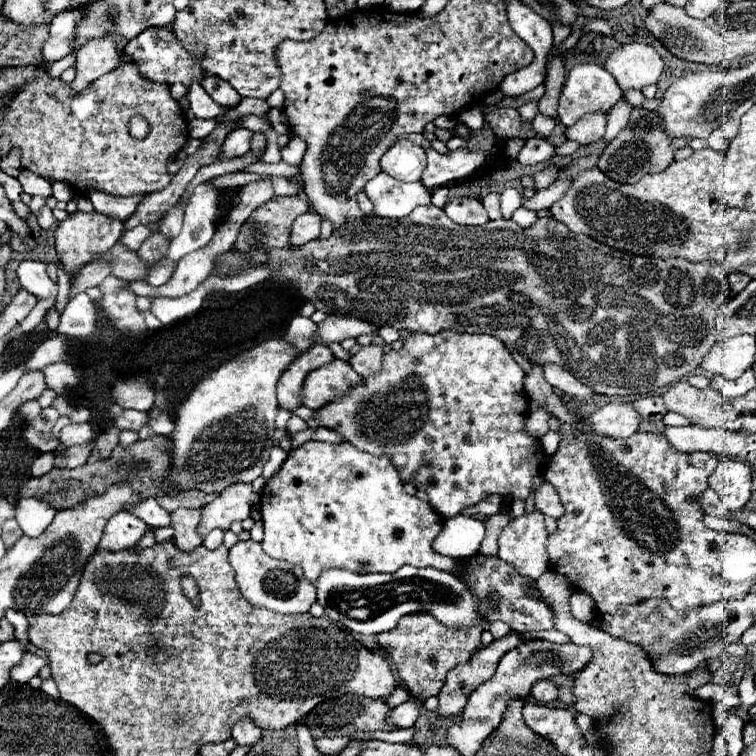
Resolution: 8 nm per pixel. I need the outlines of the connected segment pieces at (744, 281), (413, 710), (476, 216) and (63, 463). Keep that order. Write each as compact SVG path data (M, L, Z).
M730 273L730 275L728 275L728 281L730 281L732 293L736 295L736 293L740 293L752 279L750 279L748 275L744 275L744 273Z
M410 697L406 703L402 703L390 711L390 723L398 725L400 729L412 727L420 715L420 709L422 709L422 701L416 697Z
M456 197L444 207L444 211L458 225L484 225L488 221L482 201L472 197Z
M94 441L90 445L86 445L86 447L82 447L82 445L80 447L64 447L64 453L60 457L56 455L54 467L56 469L74 469L78 465L84 465L90 451L92 451L92 445L94 445Z

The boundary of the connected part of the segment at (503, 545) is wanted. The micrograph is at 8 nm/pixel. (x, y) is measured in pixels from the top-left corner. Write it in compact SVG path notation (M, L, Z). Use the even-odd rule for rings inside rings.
M538 511L524 513L508 523L498 539L498 557L512 563L520 575L538 579L548 571L544 515Z

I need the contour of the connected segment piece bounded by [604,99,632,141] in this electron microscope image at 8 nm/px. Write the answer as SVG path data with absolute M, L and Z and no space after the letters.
M620 99L612 107L612 111L608 113L608 127L606 127L606 135L604 135L606 141L612 141L626 127L628 117L630 117L630 111L632 111L632 105L626 99Z

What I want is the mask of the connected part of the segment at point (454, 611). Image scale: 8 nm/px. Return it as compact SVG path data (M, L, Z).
M402 567L396 573L354 573L348 569L324 571L316 581L318 603L324 607L328 619L346 631L360 635L376 635L396 627L398 619L408 613L426 611L438 621L450 627L468 627L478 623L484 627L484 619L478 613L478 599L470 595L470 589L460 577L448 571L432 567Z

